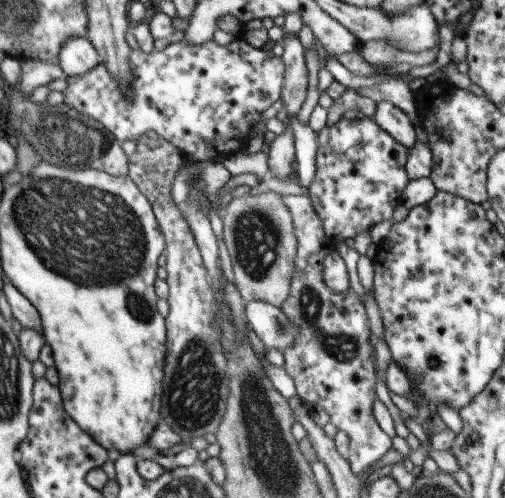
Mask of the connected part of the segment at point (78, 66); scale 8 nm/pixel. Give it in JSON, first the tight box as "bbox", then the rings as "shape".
{"bbox":[59,37,99,77],"shape":[[[84,37],[67,41],[59,54],[60,68],[68,77],[81,77],[96,68],[99,62],[94,45]]]}

